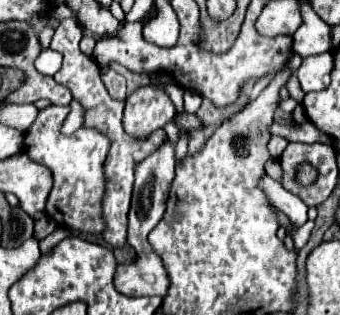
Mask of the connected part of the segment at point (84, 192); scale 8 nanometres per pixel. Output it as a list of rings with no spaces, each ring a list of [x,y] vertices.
[[[47,107],[41,109],[39,119],[25,131],[25,151],[37,163],[43,163],[53,173],[53,189],[47,201],[47,215],[77,233],[103,233],[101,201],[105,195],[103,165],[111,147],[111,139],[93,127],[79,127],[73,135],[63,135],[61,125],[67,119],[71,107]]]

